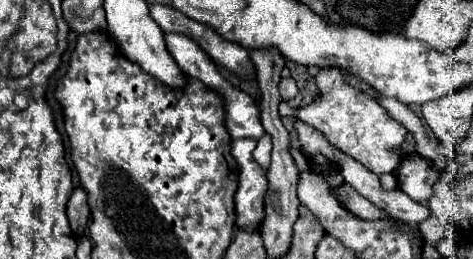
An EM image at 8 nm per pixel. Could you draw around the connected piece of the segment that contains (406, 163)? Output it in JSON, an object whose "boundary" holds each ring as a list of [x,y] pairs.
{"boundary":[[[407,155],[399,163],[399,167],[395,169],[395,177],[397,177],[397,183],[399,183],[401,191],[405,191],[417,203],[427,203],[427,199],[433,195],[433,185],[439,179],[439,171],[433,167],[431,159],[421,157],[421,155]]]}

